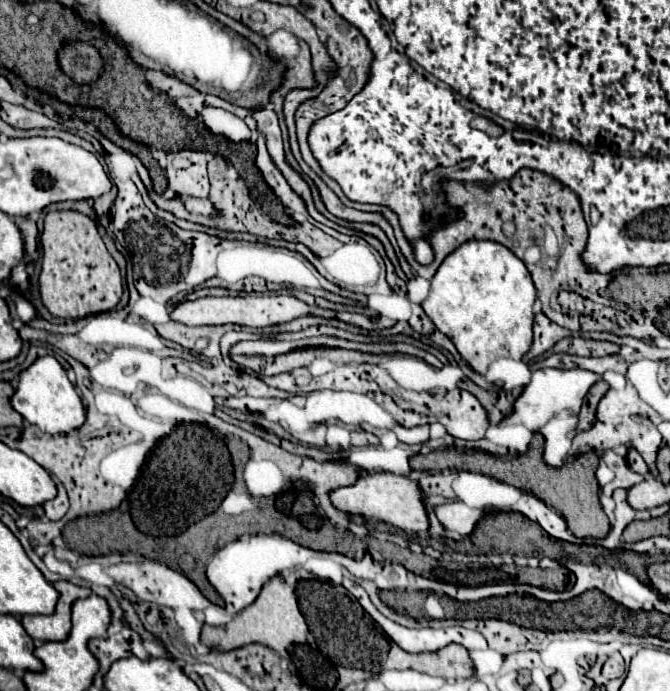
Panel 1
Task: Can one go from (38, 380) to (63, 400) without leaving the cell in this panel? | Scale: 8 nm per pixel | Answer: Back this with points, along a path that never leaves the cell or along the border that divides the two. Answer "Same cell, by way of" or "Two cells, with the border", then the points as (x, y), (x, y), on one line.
Same cell, by way of (49, 394)

